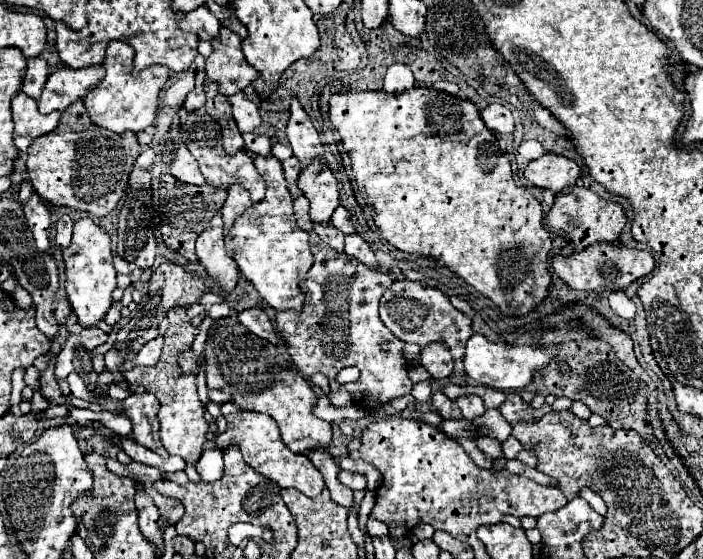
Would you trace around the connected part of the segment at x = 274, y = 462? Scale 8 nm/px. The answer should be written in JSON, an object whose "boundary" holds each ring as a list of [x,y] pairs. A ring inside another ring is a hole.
{"boundary":[[[231,402],[221,406],[221,414],[227,420],[227,430],[225,430],[225,434],[221,434],[217,438],[219,450],[227,450],[229,446],[239,446],[243,460],[253,470],[257,470],[259,474],[273,480],[279,488],[295,488],[309,498],[315,498],[317,494],[321,494],[321,490],[325,488],[323,476],[319,474],[319,470],[315,470],[315,466],[311,464],[311,460],[305,454],[295,454],[281,442],[277,424],[271,416],[257,414],[257,412],[243,412],[237,406],[233,406]]]}

